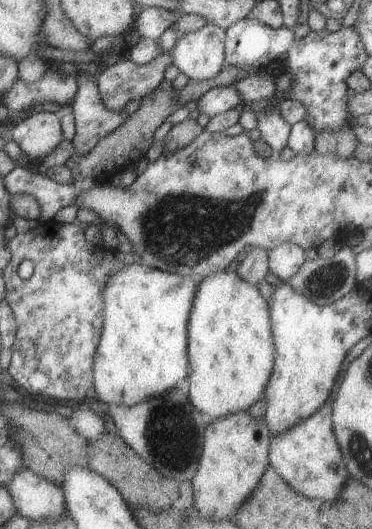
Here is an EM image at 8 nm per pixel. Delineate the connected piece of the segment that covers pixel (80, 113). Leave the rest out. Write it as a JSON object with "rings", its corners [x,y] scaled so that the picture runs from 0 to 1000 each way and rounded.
{"rings":[[[215,136],[202,140],[210,166],[183,204],[199,225],[194,280],[210,295],[237,291],[277,257],[317,242],[347,217],[290,208],[269,189],[258,153]]]}

